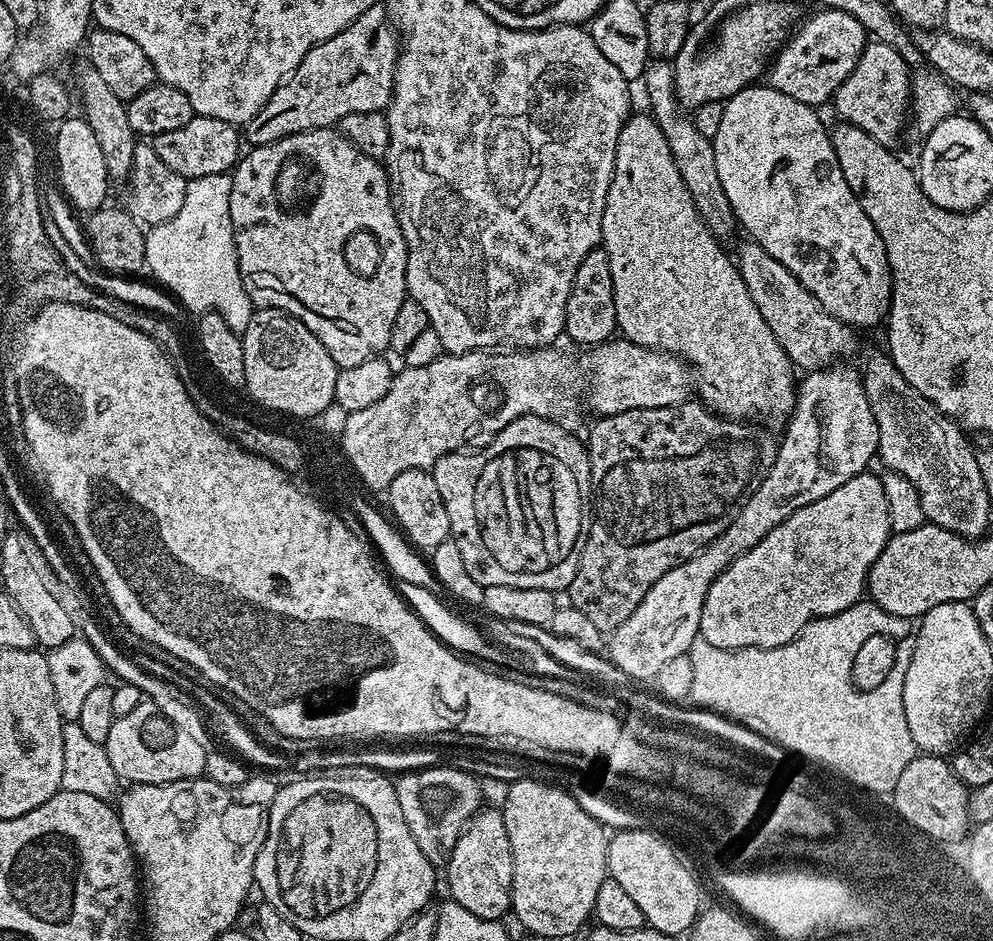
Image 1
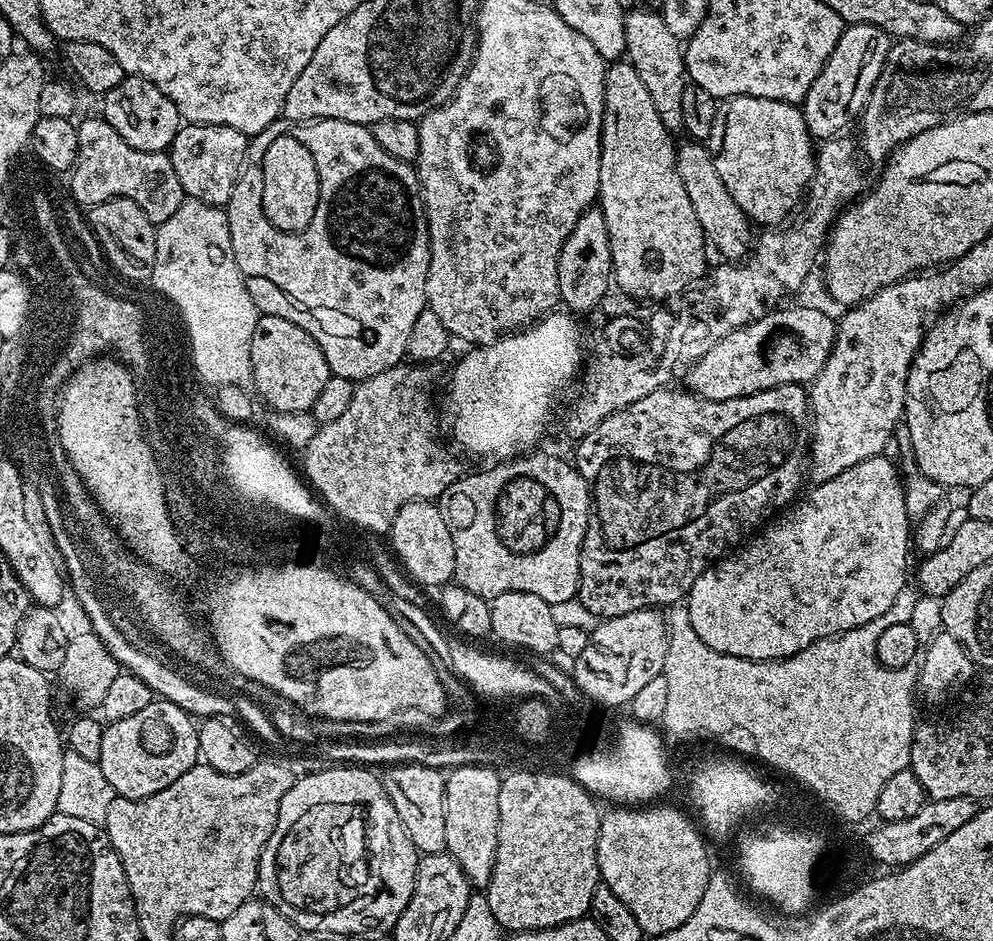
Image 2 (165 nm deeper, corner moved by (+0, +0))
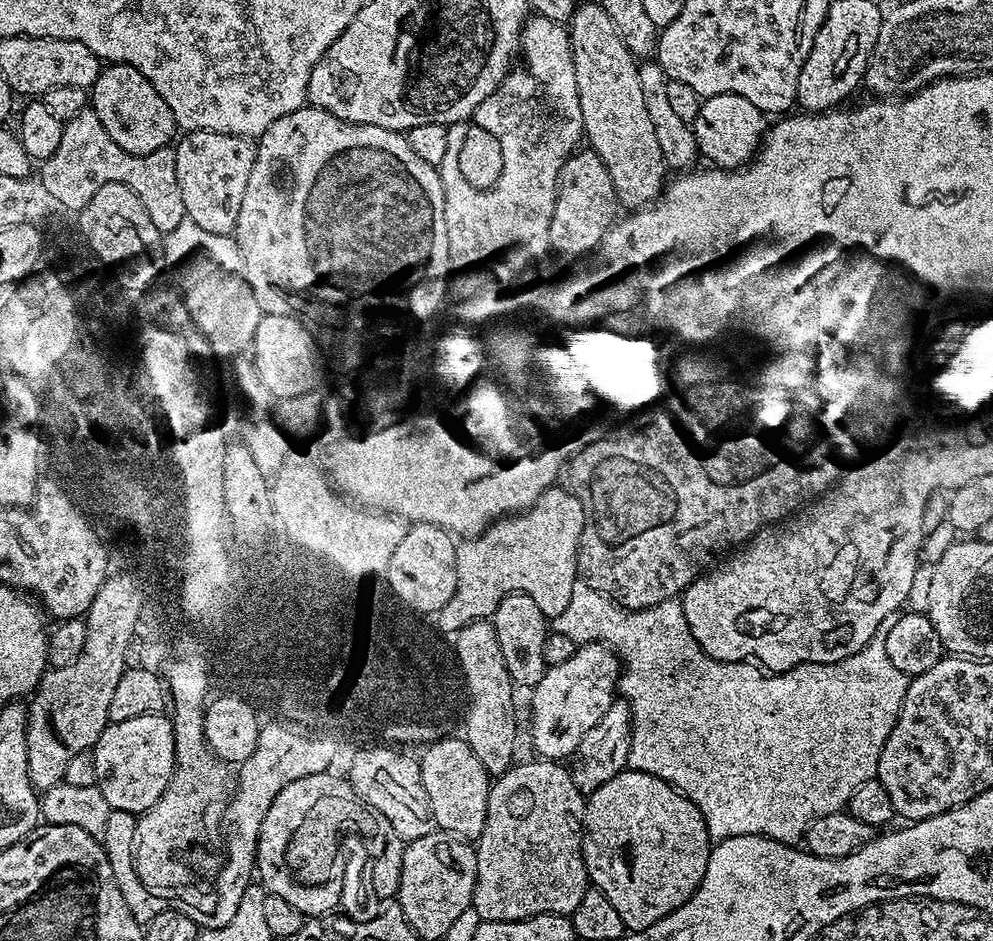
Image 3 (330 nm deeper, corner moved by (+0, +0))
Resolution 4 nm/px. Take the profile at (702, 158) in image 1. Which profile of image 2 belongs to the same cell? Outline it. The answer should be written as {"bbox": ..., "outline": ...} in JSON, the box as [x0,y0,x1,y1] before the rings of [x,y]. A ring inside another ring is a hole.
{"bbox":[624,6,690,134],"outline":[[[640,6],[624,17],[626,26],[627,63],[638,70],[638,78],[642,78],[646,90],[650,90],[650,98],[654,102],[654,110],[658,110],[658,118],[662,118],[662,126],[676,134],[683,129],[682,122],[682,90],[690,82],[684,70],[684,50],[682,42],[670,34],[666,22],[662,22],[659,11]]]}

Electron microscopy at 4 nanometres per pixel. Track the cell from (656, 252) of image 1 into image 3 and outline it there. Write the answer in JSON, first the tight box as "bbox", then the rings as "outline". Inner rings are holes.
{"bbox":[570,2,666,210],"outline":[[[598,2],[581,3],[576,14],[570,21],[570,39],[572,42],[572,61],[574,62],[574,74],[578,82],[578,94],[582,106],[582,120],[584,122],[584,135],[592,151],[597,152],[606,162],[606,168],[610,170],[610,176],[614,178],[616,193],[621,205],[636,210],[641,206],[651,205],[659,200],[666,187],[664,172],[664,154],[658,144],[657,135],[654,132],[654,123],[651,122],[649,111],[646,110],[646,101],[642,94],[642,82],[640,81],[640,67],[637,57],[624,45],[624,39],[620,31],[614,26],[610,14]]]}

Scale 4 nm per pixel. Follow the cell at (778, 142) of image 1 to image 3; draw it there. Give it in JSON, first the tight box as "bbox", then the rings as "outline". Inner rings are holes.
{"bbox":[694,94,766,170],"outline":[[[718,94],[707,97],[700,105],[700,113],[694,125],[699,155],[709,165],[725,170],[743,168],[756,156],[766,132],[765,113],[746,102],[738,94]]]}

